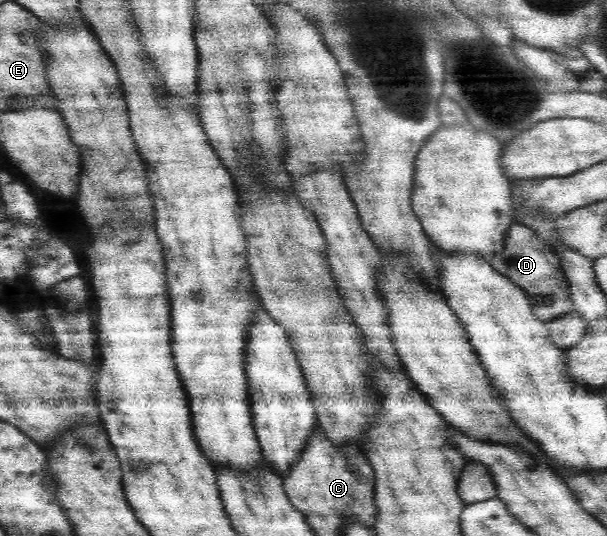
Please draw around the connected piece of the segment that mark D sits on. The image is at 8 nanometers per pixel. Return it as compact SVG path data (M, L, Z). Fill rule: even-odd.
M514 221L508 230L502 252L496 253L488 262L495 271L526 292L538 320L548 322L549 319L574 311L571 291L561 269L558 254L531 228Z

